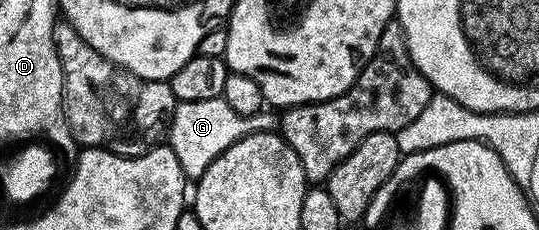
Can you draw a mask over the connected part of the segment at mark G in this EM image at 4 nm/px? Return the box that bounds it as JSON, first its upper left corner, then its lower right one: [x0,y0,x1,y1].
[168,98,280,181]

